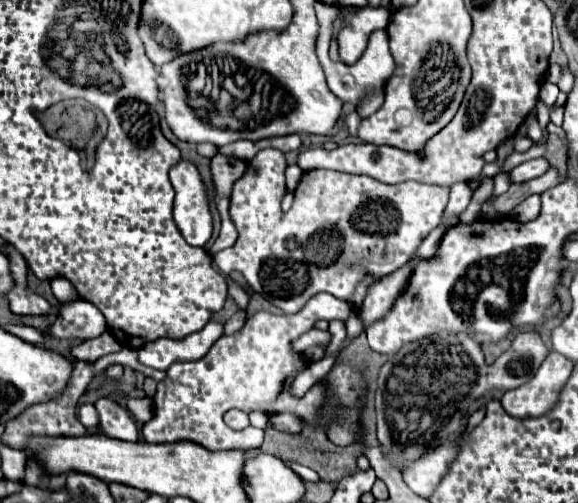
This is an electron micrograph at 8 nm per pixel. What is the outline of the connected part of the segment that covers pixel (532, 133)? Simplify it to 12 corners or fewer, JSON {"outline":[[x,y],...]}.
{"outline":[[538,110],[528,120],[528,138],[538,142],[542,128],[538,124]]}

